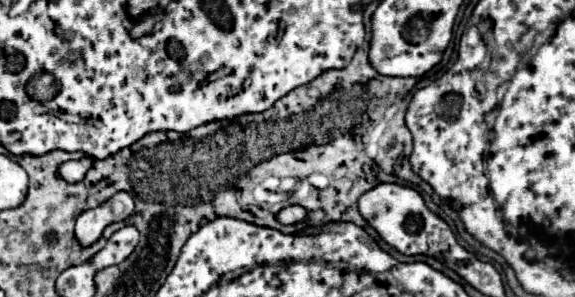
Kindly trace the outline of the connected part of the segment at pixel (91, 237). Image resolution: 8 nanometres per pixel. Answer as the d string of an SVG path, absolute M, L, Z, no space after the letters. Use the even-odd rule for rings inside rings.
M116 192L120 196L112 196L106 200L106 204L100 204L98 208L86 210L76 218L76 240L80 246L88 248L94 242L100 240L106 226L114 222L126 220L134 210L134 200L128 192Z

